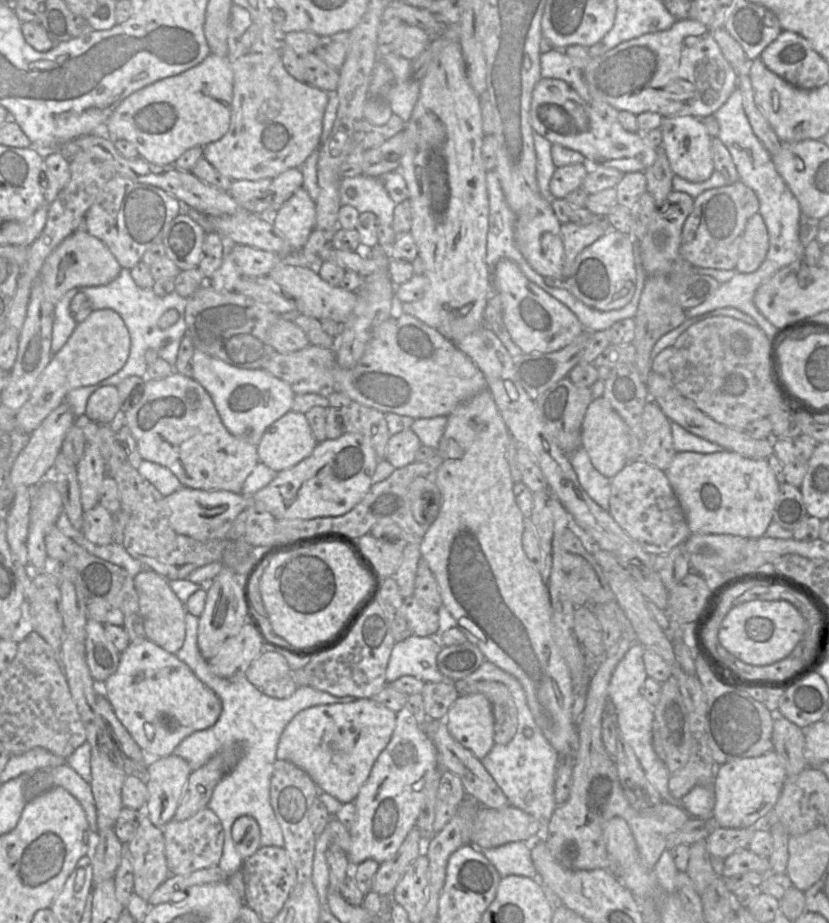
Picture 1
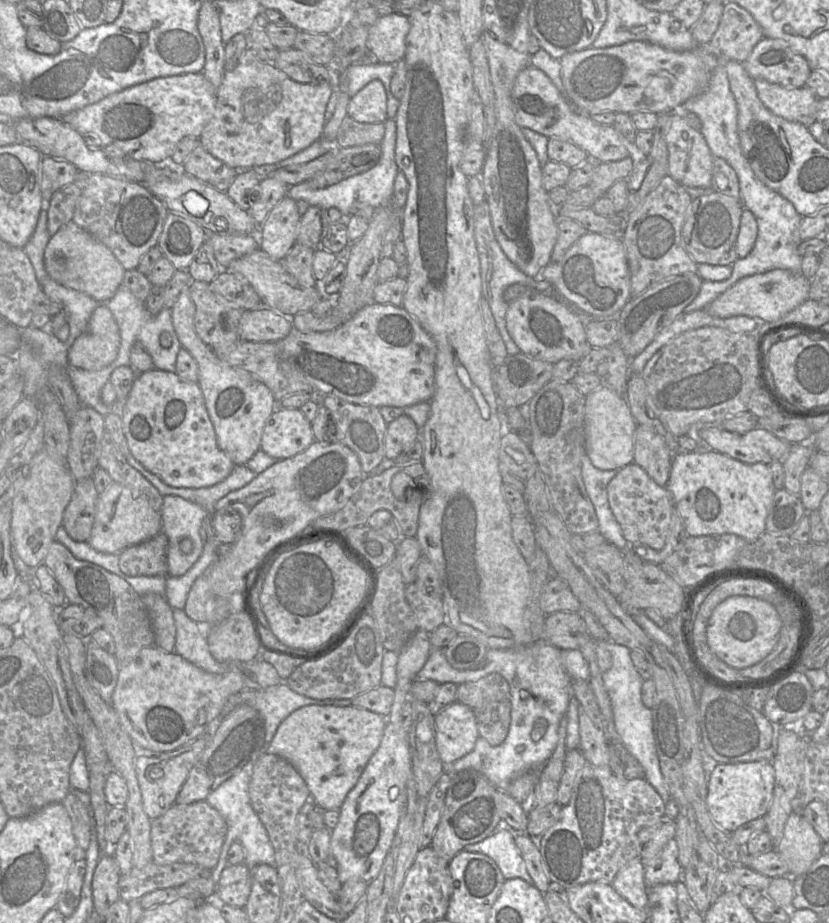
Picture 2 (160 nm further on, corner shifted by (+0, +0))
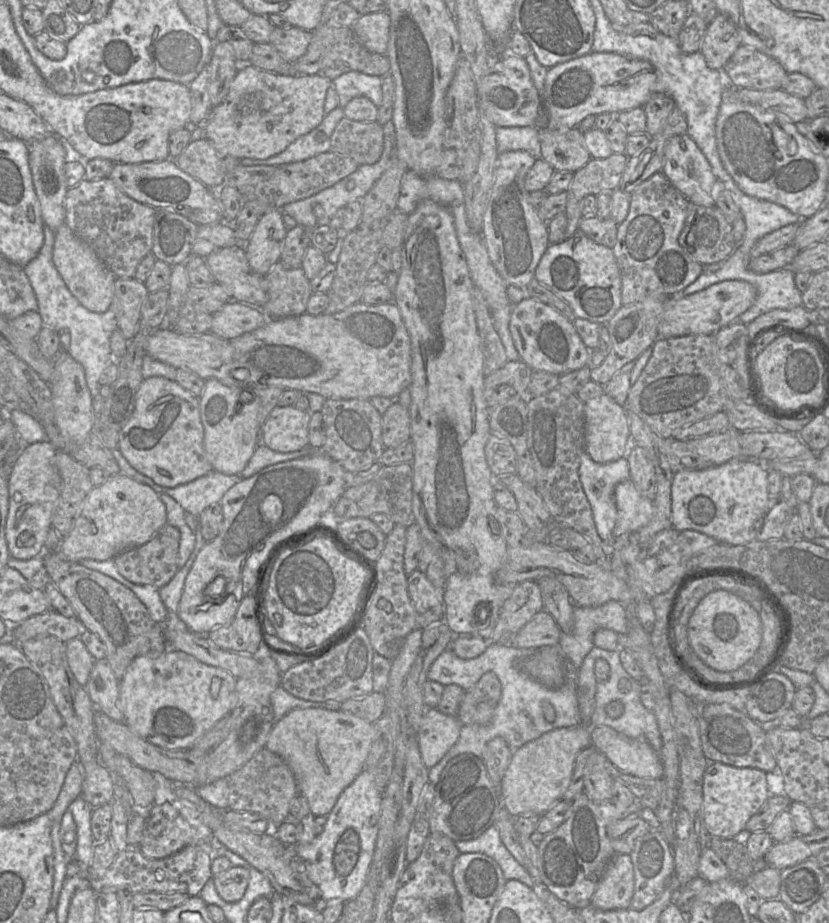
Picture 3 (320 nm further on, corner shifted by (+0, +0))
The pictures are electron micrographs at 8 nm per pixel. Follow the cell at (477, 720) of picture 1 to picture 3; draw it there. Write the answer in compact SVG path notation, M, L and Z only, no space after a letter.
M427 708L417 731L421 759L427 768L436 765L457 742L462 724L455 716Z

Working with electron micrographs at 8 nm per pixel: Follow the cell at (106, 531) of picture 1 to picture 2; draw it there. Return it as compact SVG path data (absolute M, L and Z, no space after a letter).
M92 477L75 481L74 491L65 508L62 526L77 542L87 542L94 523L98 492Z

